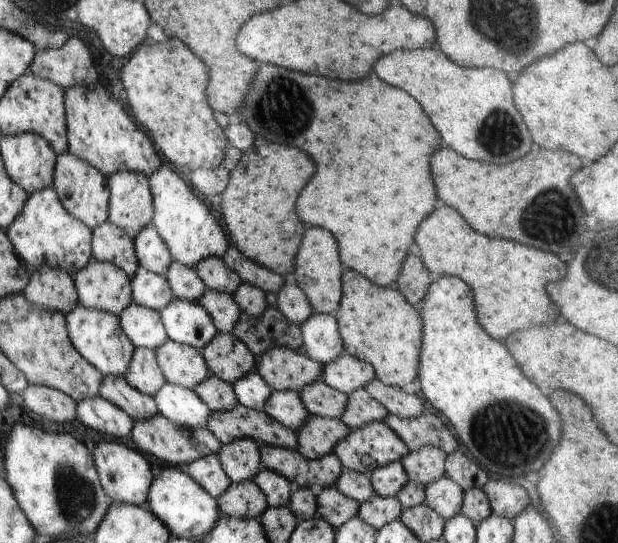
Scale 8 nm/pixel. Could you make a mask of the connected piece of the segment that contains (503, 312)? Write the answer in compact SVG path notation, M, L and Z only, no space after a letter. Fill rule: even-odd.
M447 205L437 207L435 213L431 213L431 217L423 221L423 225L419 225L415 243L419 245L420 256L432 275L458 277L471 287L472 292L475 293L474 304L476 316L479 317L478 322L493 339L503 341L507 335L519 329L551 325L559 317L559 309L553 305L553 301L545 291L547 283L561 281L565 277L565 263L557 255L543 253L539 249L531 249L527 245L519 245L505 239L489 239L481 233L475 233L465 223L465 219L453 207L447 207Z

